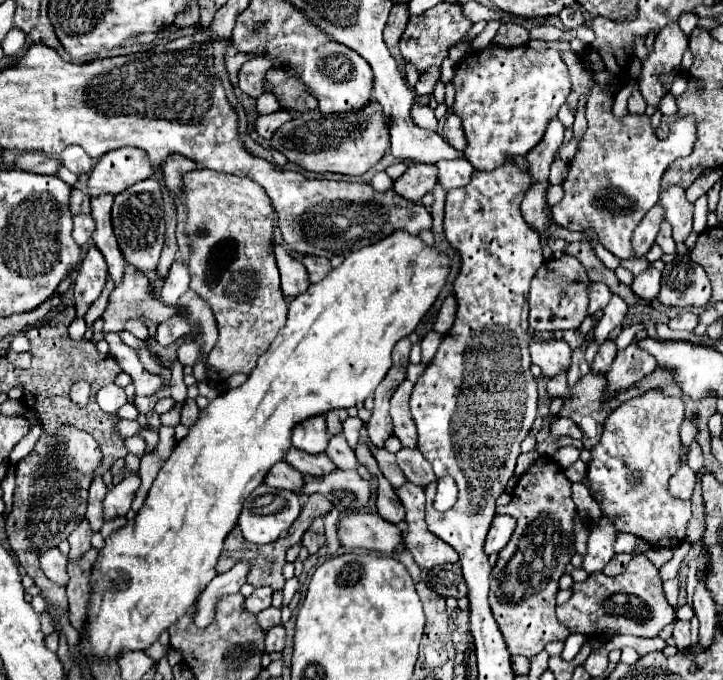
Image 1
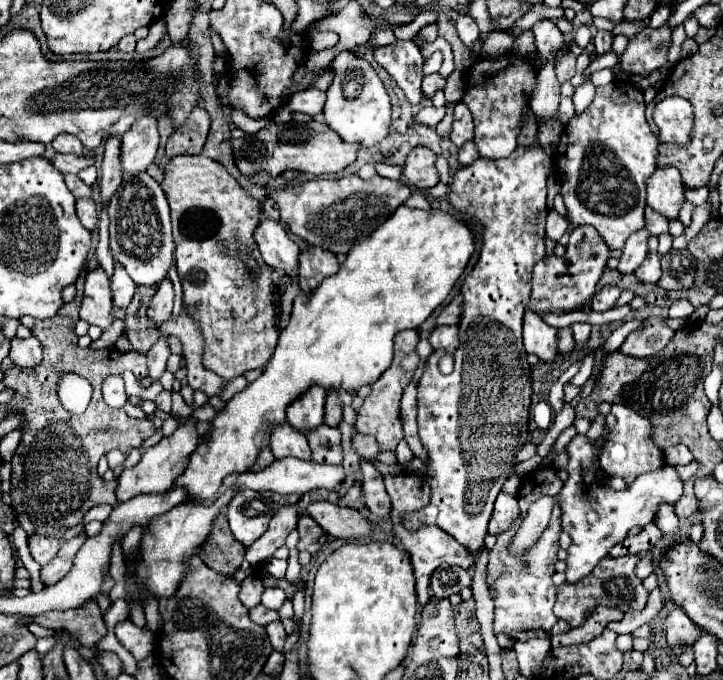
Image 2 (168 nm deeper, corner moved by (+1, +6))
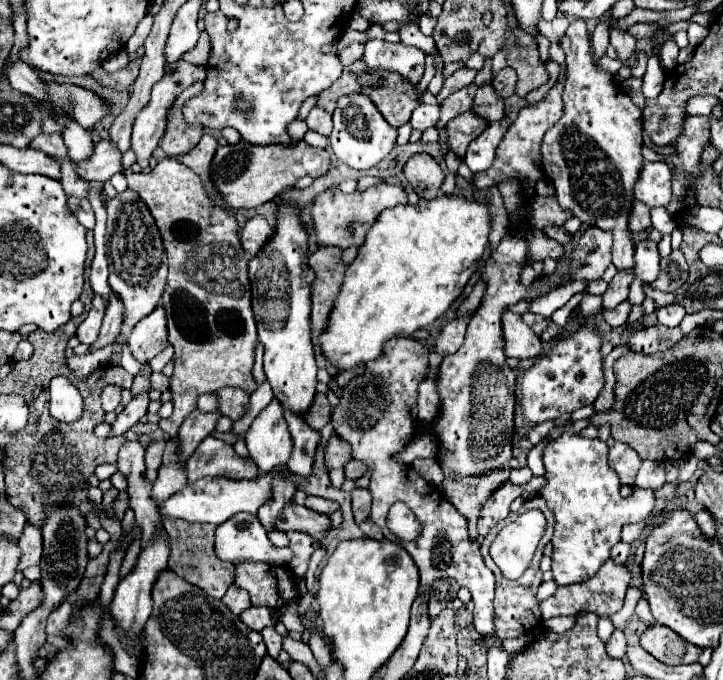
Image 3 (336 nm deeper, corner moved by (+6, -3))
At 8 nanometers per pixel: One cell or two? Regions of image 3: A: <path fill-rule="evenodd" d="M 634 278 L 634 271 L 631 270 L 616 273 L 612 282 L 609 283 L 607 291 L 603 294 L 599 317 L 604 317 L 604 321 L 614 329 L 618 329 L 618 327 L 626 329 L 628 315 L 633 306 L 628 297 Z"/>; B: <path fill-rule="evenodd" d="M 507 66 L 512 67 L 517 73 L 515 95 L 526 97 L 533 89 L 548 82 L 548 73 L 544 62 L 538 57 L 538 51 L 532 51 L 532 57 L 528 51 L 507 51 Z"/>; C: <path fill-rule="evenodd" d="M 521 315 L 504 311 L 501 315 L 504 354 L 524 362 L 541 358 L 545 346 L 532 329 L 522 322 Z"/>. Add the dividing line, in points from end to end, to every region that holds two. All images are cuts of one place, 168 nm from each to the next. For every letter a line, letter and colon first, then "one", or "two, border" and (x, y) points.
A: two, border (627, 300), (624, 299), (617, 306), (610, 309), (601, 310)
B: one
C: one

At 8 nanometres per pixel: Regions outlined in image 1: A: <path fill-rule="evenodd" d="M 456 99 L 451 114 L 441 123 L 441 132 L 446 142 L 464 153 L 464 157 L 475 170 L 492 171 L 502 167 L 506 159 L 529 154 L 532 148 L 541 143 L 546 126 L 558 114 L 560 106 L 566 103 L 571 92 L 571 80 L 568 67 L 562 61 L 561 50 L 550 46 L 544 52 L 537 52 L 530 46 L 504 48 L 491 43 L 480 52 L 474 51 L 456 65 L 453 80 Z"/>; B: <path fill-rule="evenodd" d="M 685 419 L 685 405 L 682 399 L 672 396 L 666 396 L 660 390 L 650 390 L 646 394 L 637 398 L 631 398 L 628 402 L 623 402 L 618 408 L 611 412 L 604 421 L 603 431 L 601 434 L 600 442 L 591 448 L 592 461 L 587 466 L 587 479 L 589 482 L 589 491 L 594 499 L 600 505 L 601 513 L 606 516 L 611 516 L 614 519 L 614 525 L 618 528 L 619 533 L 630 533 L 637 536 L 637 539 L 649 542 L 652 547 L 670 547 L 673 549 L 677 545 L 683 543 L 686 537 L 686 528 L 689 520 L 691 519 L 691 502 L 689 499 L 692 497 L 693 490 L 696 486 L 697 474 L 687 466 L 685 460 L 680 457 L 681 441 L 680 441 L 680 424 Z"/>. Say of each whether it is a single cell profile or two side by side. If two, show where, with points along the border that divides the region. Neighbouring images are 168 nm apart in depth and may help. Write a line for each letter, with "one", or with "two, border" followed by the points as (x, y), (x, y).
A: two, border (452, 113), (455, 113), (461, 119), (462, 131), (466, 138), (464, 152)
B: two, border (682, 459), (679, 467), (668, 480), (667, 491), (673, 497), (688, 501)

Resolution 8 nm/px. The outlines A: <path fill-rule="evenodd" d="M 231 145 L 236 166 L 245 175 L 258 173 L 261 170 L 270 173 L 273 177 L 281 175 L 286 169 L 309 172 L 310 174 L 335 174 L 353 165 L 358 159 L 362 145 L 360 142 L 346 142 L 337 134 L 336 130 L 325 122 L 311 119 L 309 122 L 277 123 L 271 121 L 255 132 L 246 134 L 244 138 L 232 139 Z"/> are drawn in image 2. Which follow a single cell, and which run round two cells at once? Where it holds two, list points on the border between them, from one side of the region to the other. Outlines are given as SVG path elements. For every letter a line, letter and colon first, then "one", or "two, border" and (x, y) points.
A: one

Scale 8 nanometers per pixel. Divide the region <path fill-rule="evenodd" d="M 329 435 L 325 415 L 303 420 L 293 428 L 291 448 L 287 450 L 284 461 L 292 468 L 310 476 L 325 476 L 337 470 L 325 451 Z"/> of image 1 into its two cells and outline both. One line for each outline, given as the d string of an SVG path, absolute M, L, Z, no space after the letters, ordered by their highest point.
M325 415L303 420L293 428L291 446L307 454L325 453L329 444L329 435Z
M291 446L286 452L284 461L288 462L292 468L310 476L325 476L337 470L336 466L325 453L307 454L306 452Z

